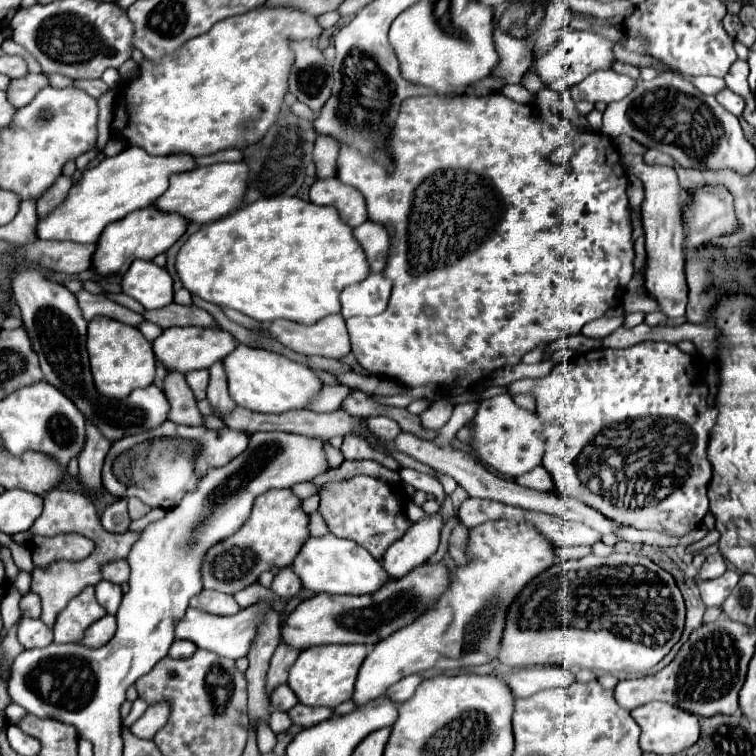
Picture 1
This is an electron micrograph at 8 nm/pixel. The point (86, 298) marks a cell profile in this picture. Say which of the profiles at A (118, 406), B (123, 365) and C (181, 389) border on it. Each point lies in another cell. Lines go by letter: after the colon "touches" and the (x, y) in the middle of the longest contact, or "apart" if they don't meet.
A: touches (81, 308)
B: touches (114, 319)
C: apart

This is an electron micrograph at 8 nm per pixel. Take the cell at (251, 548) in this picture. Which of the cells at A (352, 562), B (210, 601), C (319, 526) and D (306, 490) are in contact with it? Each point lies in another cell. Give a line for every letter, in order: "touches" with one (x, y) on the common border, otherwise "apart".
A: touches (299, 550)
B: touches (219, 591)
C: touches (308, 526)
D: touches (296, 494)

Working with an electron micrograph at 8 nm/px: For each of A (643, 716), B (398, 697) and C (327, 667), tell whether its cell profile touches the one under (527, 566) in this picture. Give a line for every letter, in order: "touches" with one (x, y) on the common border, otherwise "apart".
A: apart
B: touches (400, 680)
C: touches (358, 673)

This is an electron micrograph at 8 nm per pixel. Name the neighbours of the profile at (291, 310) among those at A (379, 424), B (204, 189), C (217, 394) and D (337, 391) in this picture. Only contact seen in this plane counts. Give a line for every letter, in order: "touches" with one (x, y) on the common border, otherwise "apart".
A: apart
B: touches (221, 217)
C: apart
D: apart

